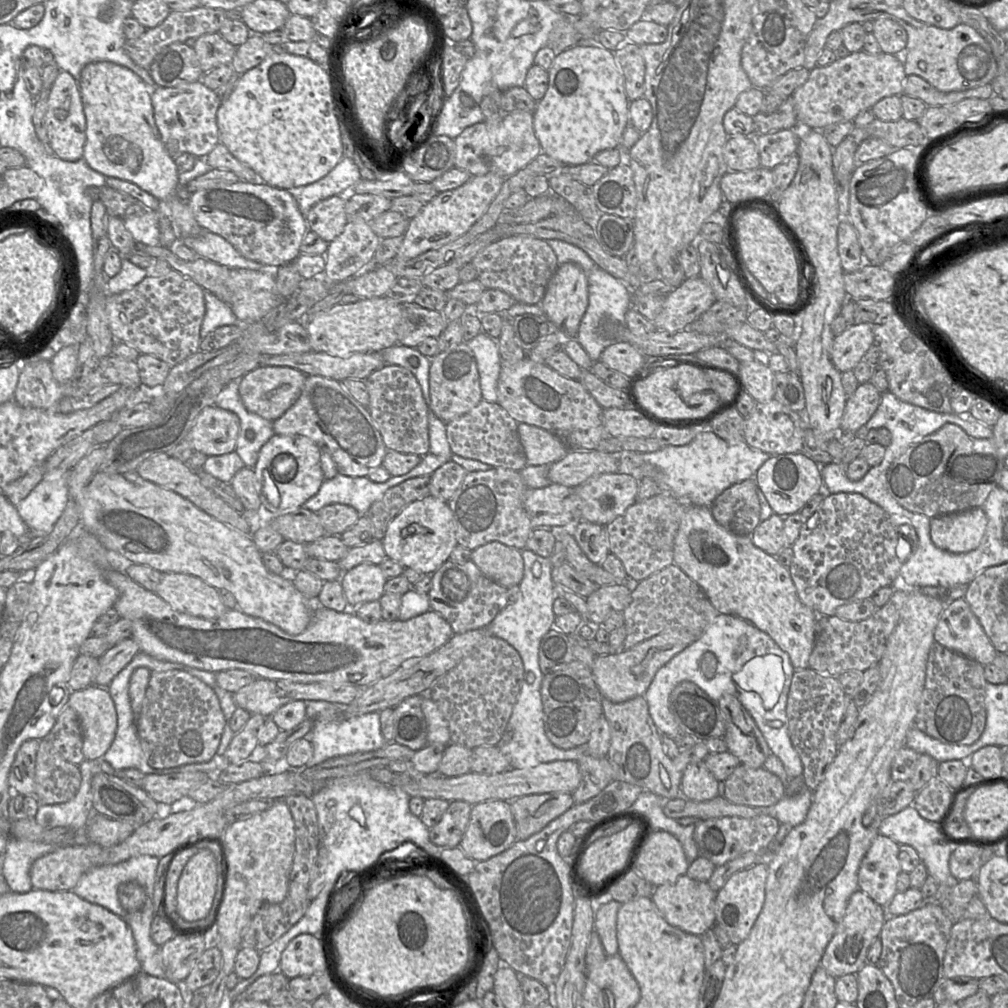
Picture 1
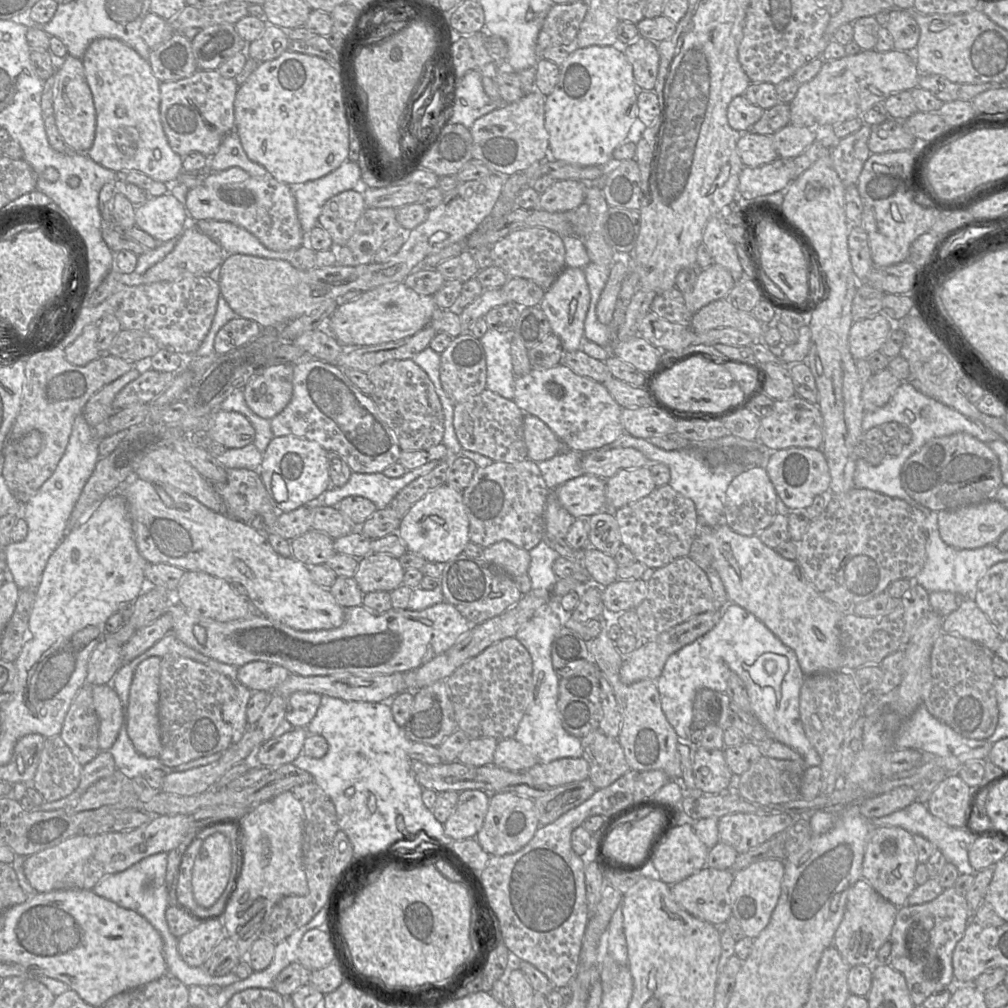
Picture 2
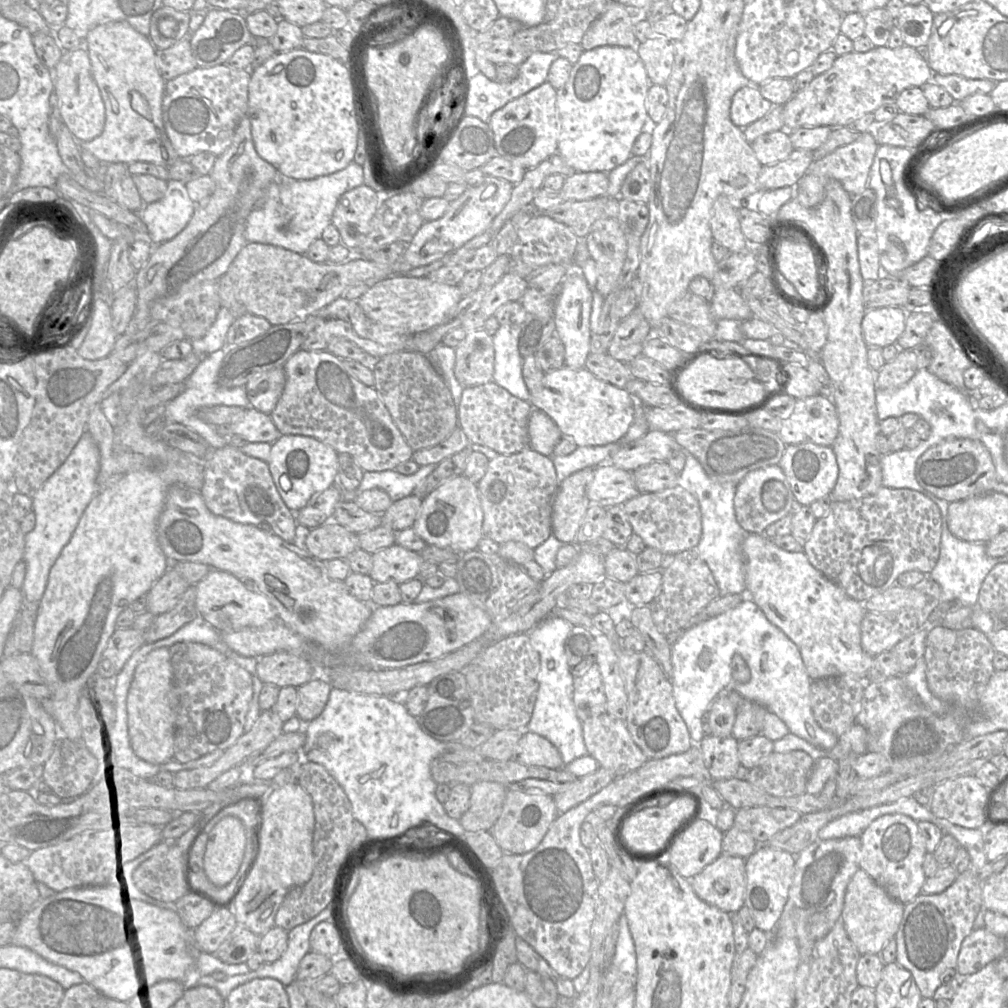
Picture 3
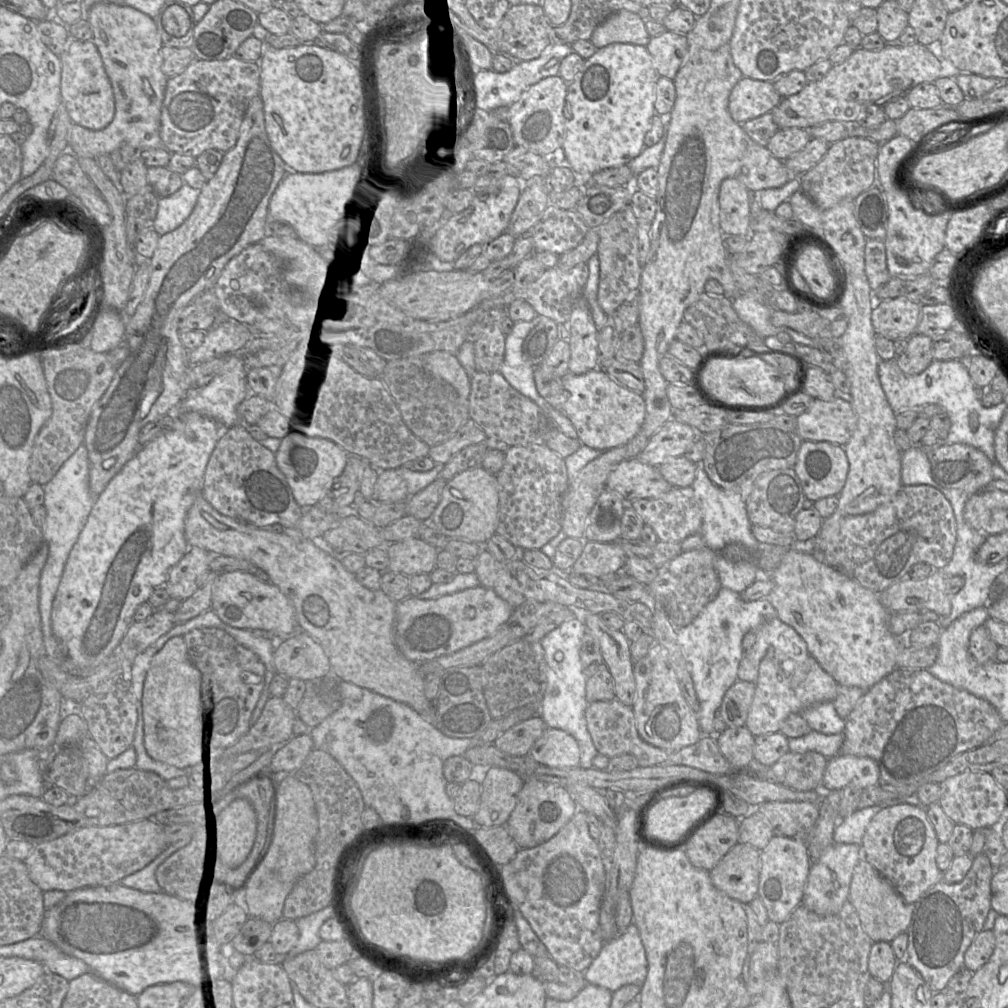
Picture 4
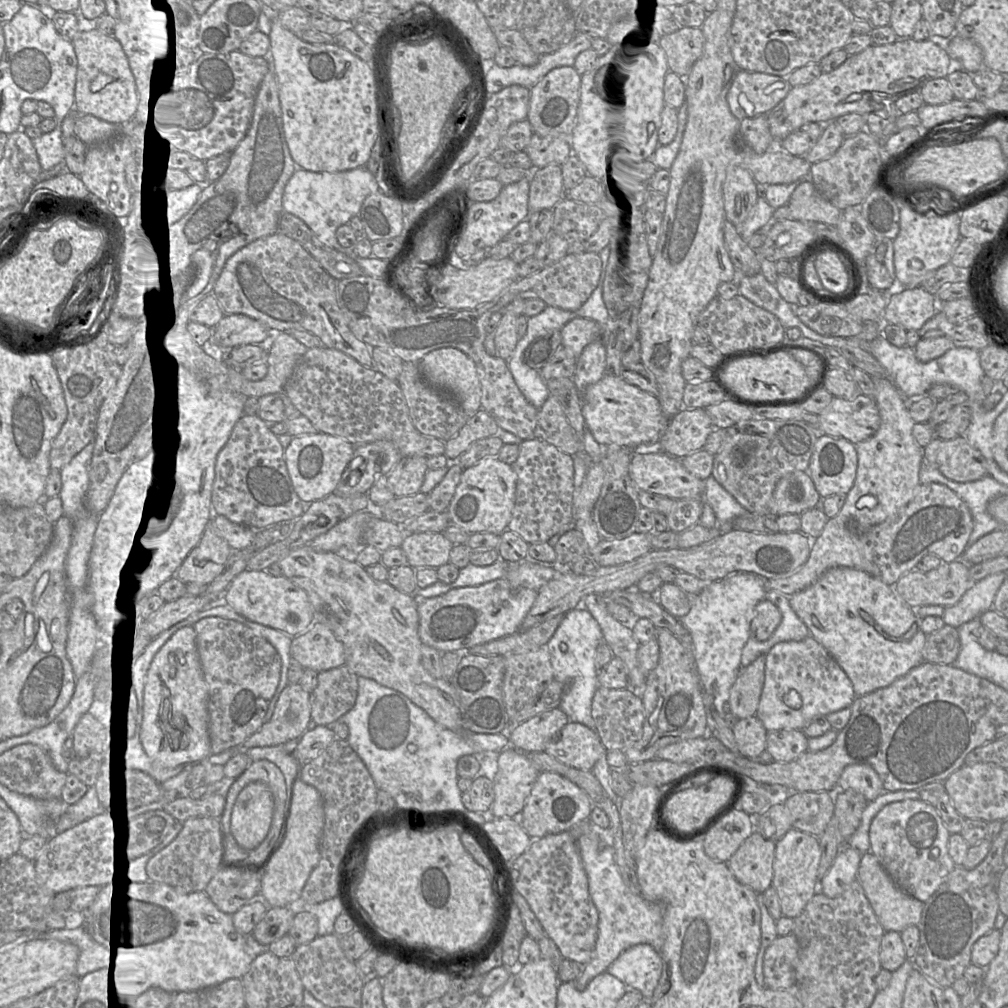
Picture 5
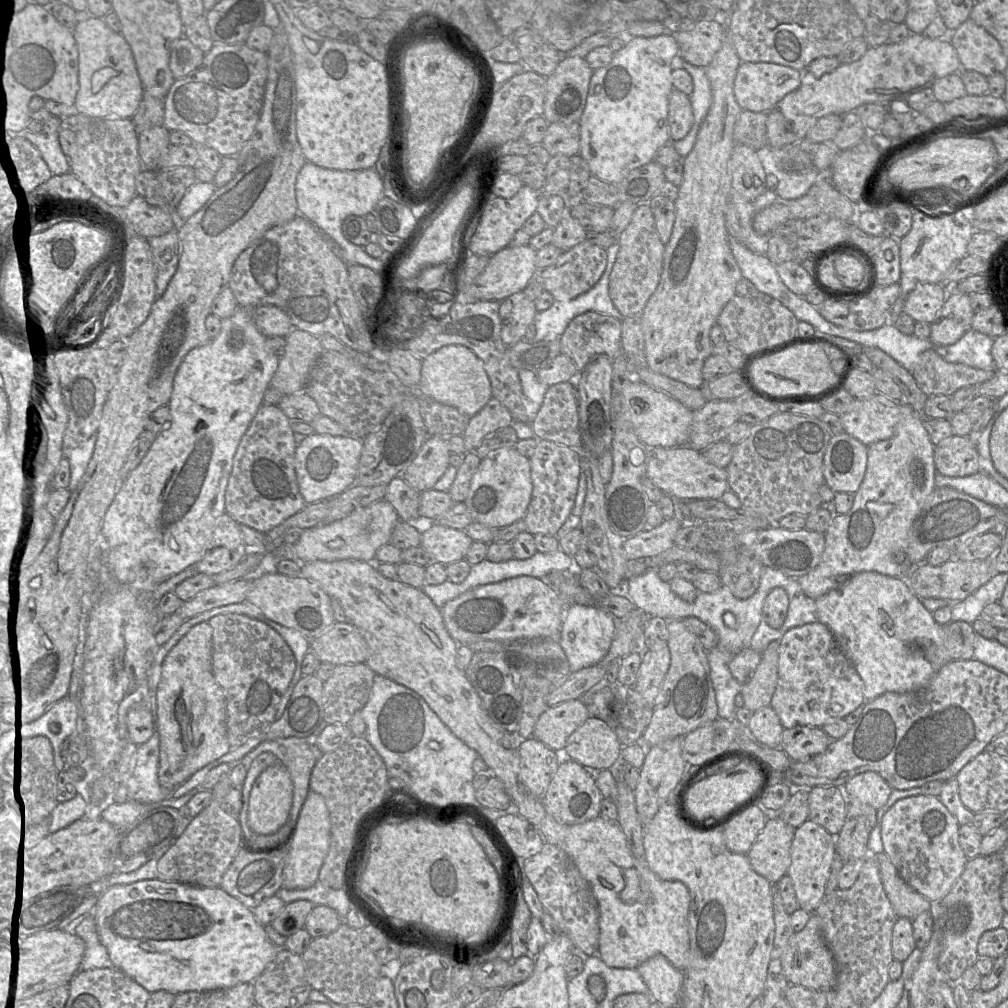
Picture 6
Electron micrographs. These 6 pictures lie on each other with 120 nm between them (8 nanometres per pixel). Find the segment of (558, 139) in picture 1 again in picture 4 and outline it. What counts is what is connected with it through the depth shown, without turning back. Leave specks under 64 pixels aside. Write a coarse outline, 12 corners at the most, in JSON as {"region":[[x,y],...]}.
{"region":[[611,43],[568,83],[573,171],[645,148],[659,77],[643,45]]}

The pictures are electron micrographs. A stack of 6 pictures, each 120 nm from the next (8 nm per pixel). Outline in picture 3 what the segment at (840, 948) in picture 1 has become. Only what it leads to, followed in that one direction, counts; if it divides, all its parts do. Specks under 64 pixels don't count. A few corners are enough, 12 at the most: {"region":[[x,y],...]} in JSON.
{"region":[[863,869],[841,919],[861,955],[881,953],[904,906]]}

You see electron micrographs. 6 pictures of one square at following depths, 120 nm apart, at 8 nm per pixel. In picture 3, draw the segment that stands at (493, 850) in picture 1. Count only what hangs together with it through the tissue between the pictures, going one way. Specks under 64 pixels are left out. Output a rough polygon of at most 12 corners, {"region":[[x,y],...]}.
{"region":[[508,790],[490,833],[504,853],[540,844],[553,795]]}

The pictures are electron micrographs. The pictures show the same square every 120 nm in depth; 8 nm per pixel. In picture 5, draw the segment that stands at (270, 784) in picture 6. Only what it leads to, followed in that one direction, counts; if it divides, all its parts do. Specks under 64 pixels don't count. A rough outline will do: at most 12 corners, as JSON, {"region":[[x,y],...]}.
{"region":[[263,782],[246,786],[230,818],[235,842],[254,850],[272,823],[274,798]]}

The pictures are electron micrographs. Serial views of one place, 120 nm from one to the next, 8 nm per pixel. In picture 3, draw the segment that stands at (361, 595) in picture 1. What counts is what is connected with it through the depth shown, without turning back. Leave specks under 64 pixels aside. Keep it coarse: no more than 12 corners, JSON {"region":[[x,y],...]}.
{"region":[[394,544],[372,554],[374,583],[418,578],[418,552]]}

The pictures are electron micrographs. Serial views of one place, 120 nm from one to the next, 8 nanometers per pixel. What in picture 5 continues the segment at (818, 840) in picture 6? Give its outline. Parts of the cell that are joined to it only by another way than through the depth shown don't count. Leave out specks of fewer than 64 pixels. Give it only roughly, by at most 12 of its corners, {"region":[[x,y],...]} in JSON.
{"region":[[790,829],[776,842],[773,886],[782,916],[819,890],[818,837]]}

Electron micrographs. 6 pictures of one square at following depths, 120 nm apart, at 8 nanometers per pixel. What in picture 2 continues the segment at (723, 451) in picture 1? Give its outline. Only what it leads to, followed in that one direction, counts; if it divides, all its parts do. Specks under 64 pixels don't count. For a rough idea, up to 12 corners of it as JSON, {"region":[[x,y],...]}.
{"region":[[624,433],[599,449],[629,447],[670,469],[700,525],[725,524],[727,489],[748,469],[710,464],[694,449],[666,451]]}

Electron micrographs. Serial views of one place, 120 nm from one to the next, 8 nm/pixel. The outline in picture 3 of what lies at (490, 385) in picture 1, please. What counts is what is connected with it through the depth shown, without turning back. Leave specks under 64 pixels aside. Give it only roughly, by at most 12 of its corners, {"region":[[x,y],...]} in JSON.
{"region":[[501,325],[492,336],[493,381],[529,401],[518,349],[520,325]]}

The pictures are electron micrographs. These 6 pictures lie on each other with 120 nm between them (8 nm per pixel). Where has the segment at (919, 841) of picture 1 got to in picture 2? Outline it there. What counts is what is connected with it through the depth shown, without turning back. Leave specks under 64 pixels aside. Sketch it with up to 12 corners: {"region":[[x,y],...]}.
{"region":[[914,801],[873,827],[900,827],[940,850],[959,874],[975,874],[968,853],[976,840]]}

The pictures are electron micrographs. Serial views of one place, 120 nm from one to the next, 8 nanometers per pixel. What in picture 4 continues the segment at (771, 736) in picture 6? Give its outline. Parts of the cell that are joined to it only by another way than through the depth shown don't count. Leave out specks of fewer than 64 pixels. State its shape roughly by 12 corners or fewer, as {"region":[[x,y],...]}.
{"region":[[746,726],[716,736],[722,755],[737,772],[753,758],[755,737]]}

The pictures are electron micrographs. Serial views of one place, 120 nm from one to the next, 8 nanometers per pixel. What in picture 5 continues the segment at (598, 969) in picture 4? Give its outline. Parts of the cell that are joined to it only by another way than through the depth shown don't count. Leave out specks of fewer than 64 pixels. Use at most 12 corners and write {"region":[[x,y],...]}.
{"region":[[650,944],[623,951],[606,972],[650,1001],[663,960]]}

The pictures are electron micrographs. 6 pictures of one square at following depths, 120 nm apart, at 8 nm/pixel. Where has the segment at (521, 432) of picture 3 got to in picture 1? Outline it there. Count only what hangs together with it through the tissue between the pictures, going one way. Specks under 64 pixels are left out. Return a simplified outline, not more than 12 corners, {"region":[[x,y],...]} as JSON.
{"region":[[481,400],[446,424],[453,454],[516,471],[518,422]]}

